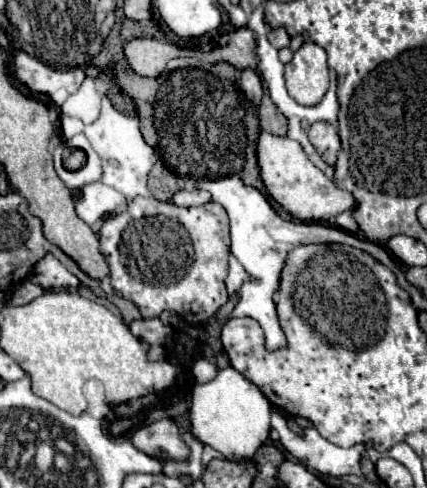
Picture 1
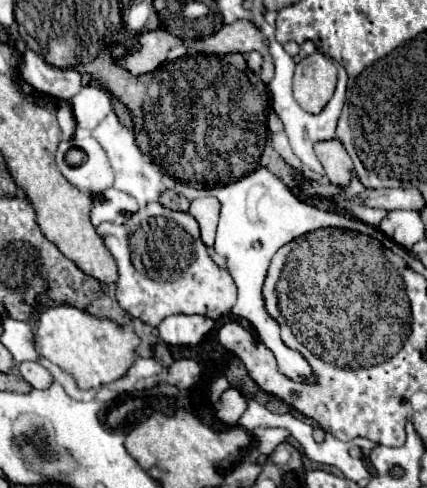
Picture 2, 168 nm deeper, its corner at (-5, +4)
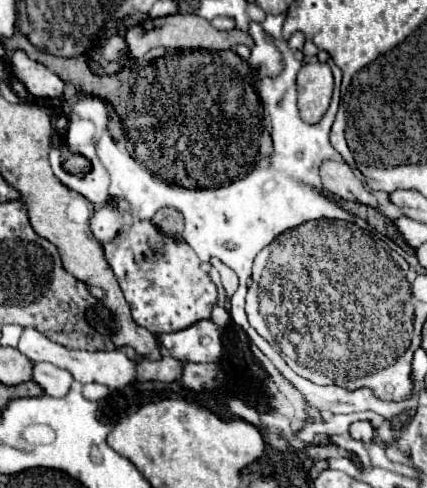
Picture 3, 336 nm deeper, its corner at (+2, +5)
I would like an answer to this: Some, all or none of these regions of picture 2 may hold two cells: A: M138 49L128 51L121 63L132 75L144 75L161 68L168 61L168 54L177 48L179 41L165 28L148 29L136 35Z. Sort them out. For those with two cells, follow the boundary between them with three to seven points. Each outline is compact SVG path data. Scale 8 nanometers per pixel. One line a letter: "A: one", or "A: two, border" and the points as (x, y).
A: one

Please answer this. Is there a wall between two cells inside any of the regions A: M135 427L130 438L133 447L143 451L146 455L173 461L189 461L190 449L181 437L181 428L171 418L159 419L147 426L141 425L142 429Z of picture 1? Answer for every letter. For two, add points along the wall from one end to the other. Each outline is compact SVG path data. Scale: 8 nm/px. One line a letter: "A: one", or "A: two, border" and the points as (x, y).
A: one

